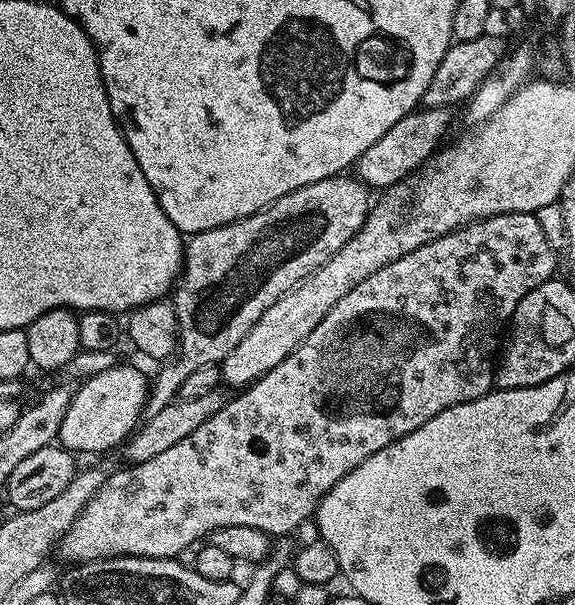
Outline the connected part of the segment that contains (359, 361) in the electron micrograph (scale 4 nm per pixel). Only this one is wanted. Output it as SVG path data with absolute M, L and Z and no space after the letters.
M522 211L494 215L468 223L467 226L459 227L453 233L445 233L445 237L437 237L437 241L429 241L421 245L421 249L413 249L413 253L405 253L405 257L377 269L377 273L365 277L361 285L349 289L349 293L345 293L345 297L341 297L341 301L337 301L337 305L329 309L325 321L321 321L321 325L317 325L317 329L313 329L313 333L309 333L309 337L305 337L305 341L301 341L301 345L297 345L297 349L293 349L293 353L289 353L289 357L285 357L281 365L262 375L250 387L244 387L238 393L232 394L231 400L221 409L217 409L217 413L213 413L209 421L204 421L198 429L193 429L189 437L184 437L177 441L177 445L163 450L158 457L132 463L124 466L124 471L119 471L116 475L110 474L101 490L91 498L89 505L85 505L77 521L73 521L73 525L59 540L58 553L72 559L70 562L75 565L125 555L136 555L139 559L174 559L182 556L181 553L186 547L194 548L213 532L233 525L249 525L249 529L261 529L272 537L287 535L290 531L297 530L306 519L308 522L314 516L320 501L329 491L343 477L353 473L353 469L357 469L361 461L373 457L373 453L413 433L413 429L421 429L421 425L425 425L425 421L433 421L437 413L453 405L473 401L492 390L501 336L514 317L514 311L520 305L521 299L556 274L554 250L556 251L556 248L541 229L535 214Z

